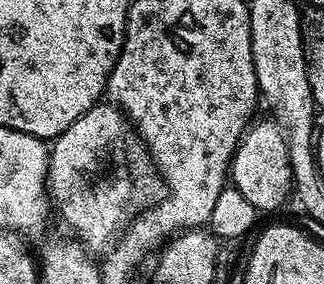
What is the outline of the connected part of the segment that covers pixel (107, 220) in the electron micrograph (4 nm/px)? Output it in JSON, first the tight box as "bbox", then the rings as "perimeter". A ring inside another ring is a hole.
{"bbox":[46,102,164,254],"perimeter":[[[109,102],[93,104],[84,115],[76,118],[76,122],[72,122],[72,126],[68,126],[68,130],[64,130],[64,134],[53,141],[46,183],[57,215],[58,212],[62,215],[63,222],[75,232],[71,233],[94,254],[109,249],[130,223],[132,214],[157,204],[164,192],[162,177],[158,175],[149,151],[135,132],[134,125]]]}

